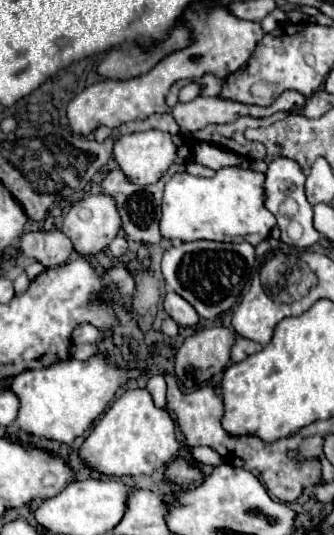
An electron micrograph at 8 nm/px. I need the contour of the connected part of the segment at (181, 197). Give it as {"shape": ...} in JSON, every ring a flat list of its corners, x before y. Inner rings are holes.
{"shape":[[222,168,214,178,196,178,190,174,174,174,164,188,160,234,168,240,194,242,250,242,256,246,270,236,276,218,264,206,264,174,242,168]]}

